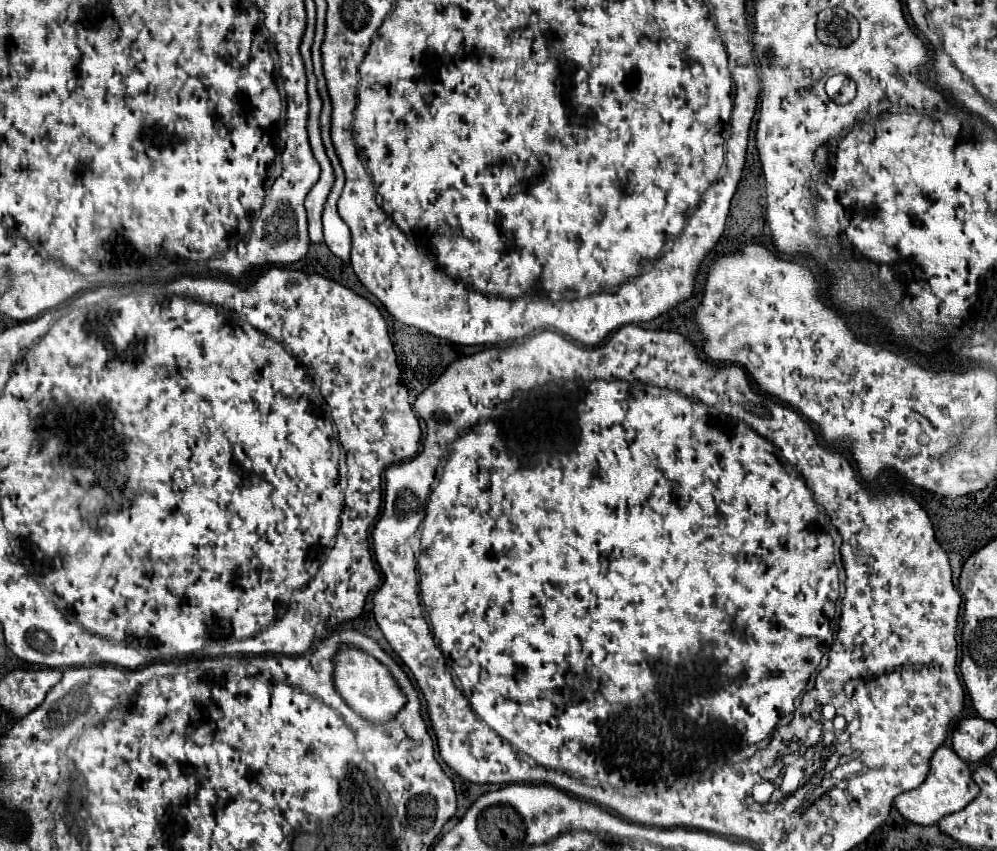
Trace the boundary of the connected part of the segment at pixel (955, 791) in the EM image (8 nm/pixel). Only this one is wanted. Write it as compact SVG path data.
M940 746L932 756L932 768L928 772L928 780L920 788L896 796L894 806L900 810L900 814L906 820L920 826L928 826L928 824L938 824L938 820L942 820L944 816L954 814L964 806L968 806L978 796L978 792L980 788L972 780L970 766L964 760L960 760L952 748Z

